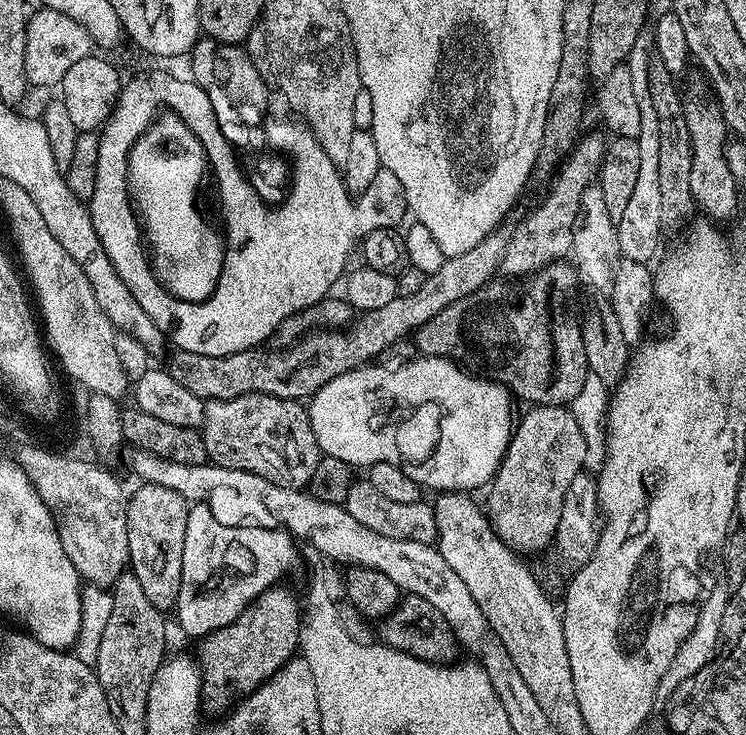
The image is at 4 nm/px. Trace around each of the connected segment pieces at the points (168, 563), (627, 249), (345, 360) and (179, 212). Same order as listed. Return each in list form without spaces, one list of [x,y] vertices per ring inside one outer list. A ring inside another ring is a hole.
[[[141,483],[140,488],[131,489],[128,496],[128,509],[126,510],[126,534],[128,535],[128,563],[130,571],[138,578],[138,582],[142,582],[142,590],[146,593],[146,598],[150,598],[150,602],[154,602],[154,606],[161,610],[175,609],[176,599],[178,598],[178,586],[180,585],[180,575],[182,574],[182,546],[186,546],[186,518],[190,507],[189,501],[182,498],[182,494],[178,494],[174,490],[168,490],[166,486],[158,486],[157,484]]]
[[[646,26],[640,31],[638,38],[634,38],[634,46],[630,46],[630,54],[626,61],[626,66],[630,70],[634,95],[638,97],[640,129],[636,135],[636,141],[638,142],[638,154],[642,159],[632,197],[629,199],[626,210],[622,210],[622,218],[615,221],[621,257],[643,262],[651,261],[651,256],[655,254],[656,247],[660,244],[660,232],[662,233],[663,227],[661,188],[658,183],[658,121],[653,100],[650,98],[649,71],[647,70],[647,62],[656,47],[656,42],[653,29]]]
[[[495,230],[489,232],[478,242],[478,246],[465,248],[459,256],[450,256],[445,259],[438,270],[427,275],[426,281],[414,294],[409,297],[397,295],[394,302],[381,306],[373,312],[365,312],[359,318],[353,319],[352,323],[340,330],[317,330],[309,332],[300,340],[284,346],[281,352],[264,352],[265,350],[253,350],[251,352],[239,352],[238,354],[226,354],[225,356],[211,356],[210,354],[190,354],[190,350],[176,350],[171,354],[166,369],[170,377],[174,378],[182,387],[196,394],[198,398],[207,402],[210,400],[229,400],[238,398],[242,394],[270,394],[274,398],[286,398],[287,400],[303,401],[311,398],[326,382],[338,378],[338,374],[346,374],[355,368],[363,368],[375,356],[380,356],[391,344],[396,344],[404,335],[415,333],[438,310],[444,310],[446,306],[458,302],[458,298],[466,298],[474,294],[479,288],[488,284],[500,271],[503,252],[506,250],[509,233]]]
[[[153,120],[152,125],[128,151],[128,188],[134,188],[132,196],[146,196],[146,200],[142,200],[142,206],[146,208],[152,208],[148,198],[154,196],[158,198],[154,204],[164,208],[164,214],[170,214],[146,216],[150,220],[147,225],[150,226],[150,238],[146,244],[150,249],[152,270],[172,296],[192,304],[208,300],[216,289],[224,265],[224,242],[221,233],[217,229],[215,232],[211,222],[204,217],[202,208],[192,208],[186,204],[188,196],[174,194],[184,190],[182,182],[176,182],[174,178],[190,178],[190,184],[198,182],[198,187],[203,189],[209,172],[204,147],[186,125],[176,124],[176,120],[164,120],[164,124]]]

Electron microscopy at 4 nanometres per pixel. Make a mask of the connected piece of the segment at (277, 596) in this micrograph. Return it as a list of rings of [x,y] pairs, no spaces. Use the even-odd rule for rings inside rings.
[[[273,586],[258,594],[256,601],[246,606],[230,626],[222,626],[199,641],[200,649],[194,656],[200,668],[202,692],[205,697],[212,696],[214,703],[224,704],[241,694],[255,692],[297,655],[302,604],[290,589],[280,587],[284,586]]]

